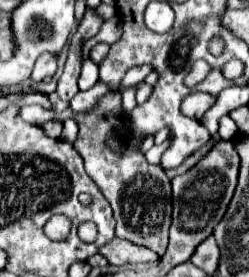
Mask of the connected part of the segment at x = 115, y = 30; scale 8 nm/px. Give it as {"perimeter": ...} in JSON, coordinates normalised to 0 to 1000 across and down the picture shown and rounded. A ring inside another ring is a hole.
{"perimeter":[[[458,61],[458,69],[442,69],[442,76],[426,76],[426,83],[410,90],[402,119],[337,152],[337,162],[329,166],[329,220],[361,202],[361,177],[369,177],[378,162],[410,155],[410,148],[450,162],[450,155],[466,155],[466,148],[482,141],[482,126],[490,126],[490,97],[482,97],[474,61]]]}

